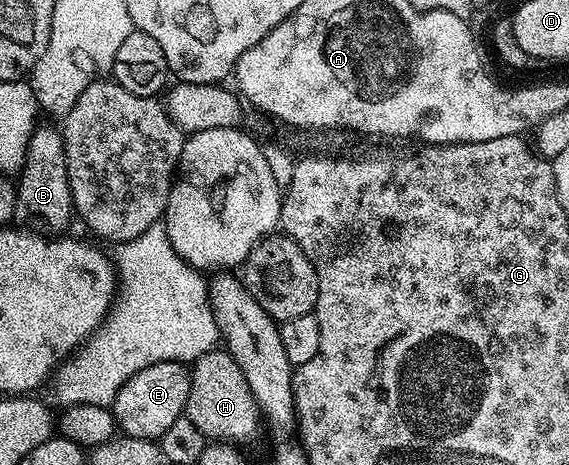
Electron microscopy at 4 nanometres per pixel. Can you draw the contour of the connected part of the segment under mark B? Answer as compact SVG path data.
M43 123L35 128L28 144L26 161L22 163L16 180L18 189L17 219L27 220L31 229L42 234L62 234L67 231L70 219L75 219L74 199L70 189L68 166L61 131Z

